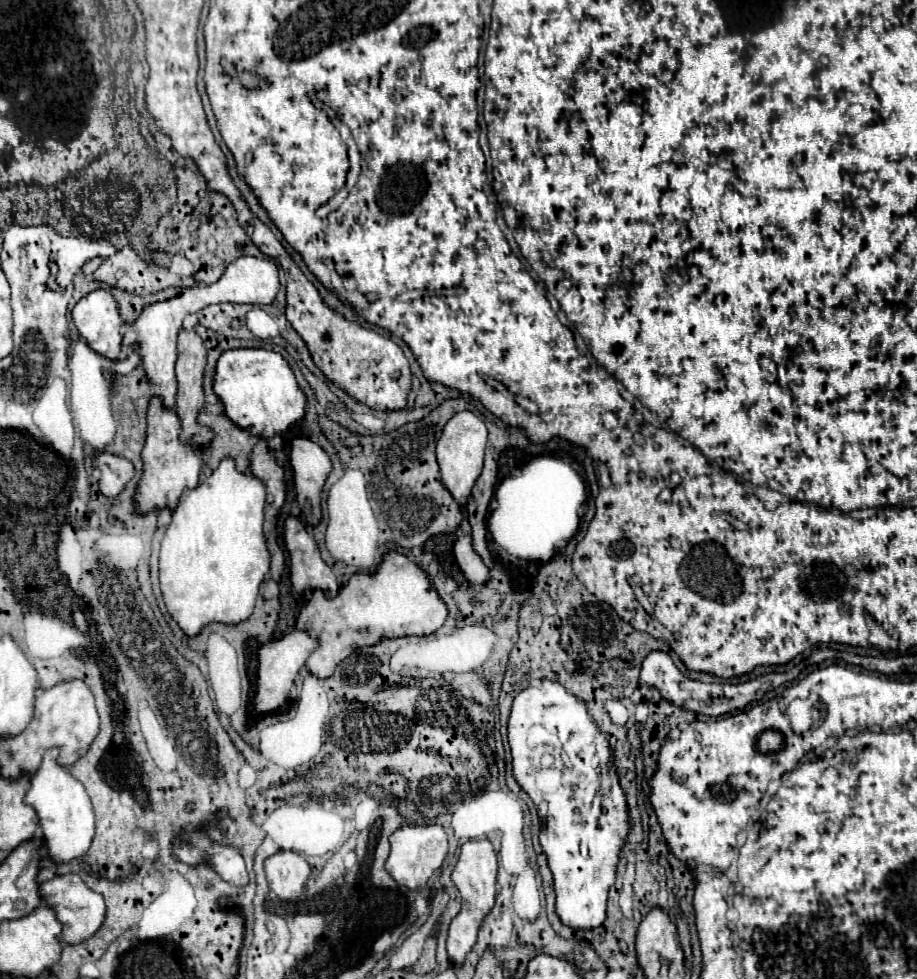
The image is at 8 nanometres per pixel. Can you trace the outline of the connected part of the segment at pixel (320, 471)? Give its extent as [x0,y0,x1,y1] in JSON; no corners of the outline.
[290,439,332,523]

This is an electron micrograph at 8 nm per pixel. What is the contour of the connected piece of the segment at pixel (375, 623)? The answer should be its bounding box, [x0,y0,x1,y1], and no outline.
[298,549,448,679]

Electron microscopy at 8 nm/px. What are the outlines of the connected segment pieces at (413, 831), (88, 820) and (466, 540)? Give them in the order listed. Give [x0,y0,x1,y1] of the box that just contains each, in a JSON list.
[[386,825,448,889],[24,747,94,863],[454,519,490,583]]

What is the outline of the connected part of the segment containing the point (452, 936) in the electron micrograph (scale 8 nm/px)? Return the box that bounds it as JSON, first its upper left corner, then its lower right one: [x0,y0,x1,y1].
[448,841,496,963]

